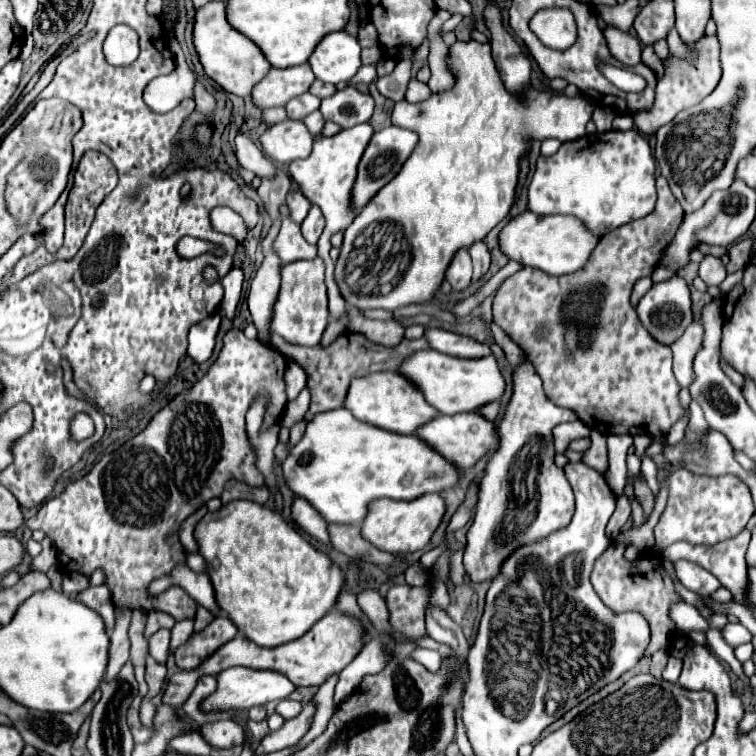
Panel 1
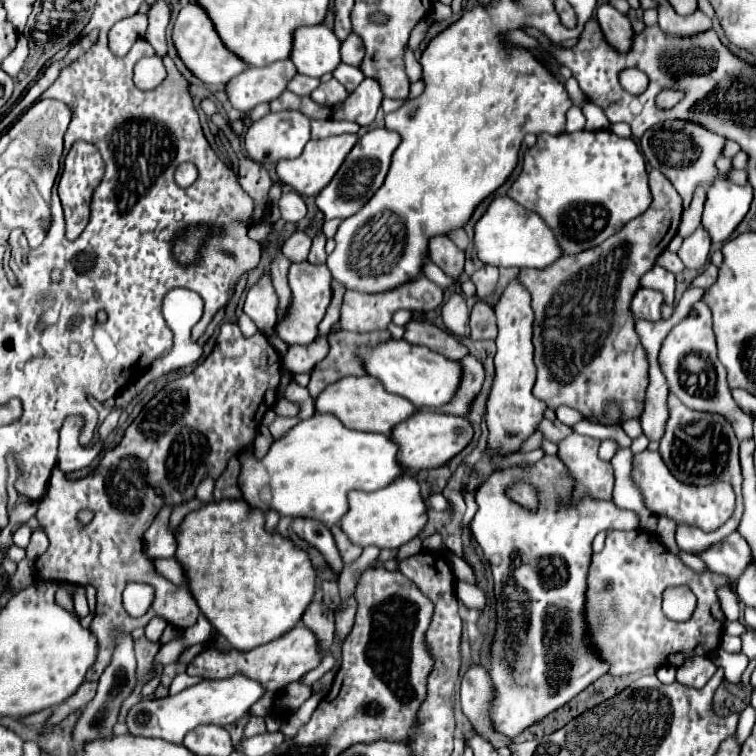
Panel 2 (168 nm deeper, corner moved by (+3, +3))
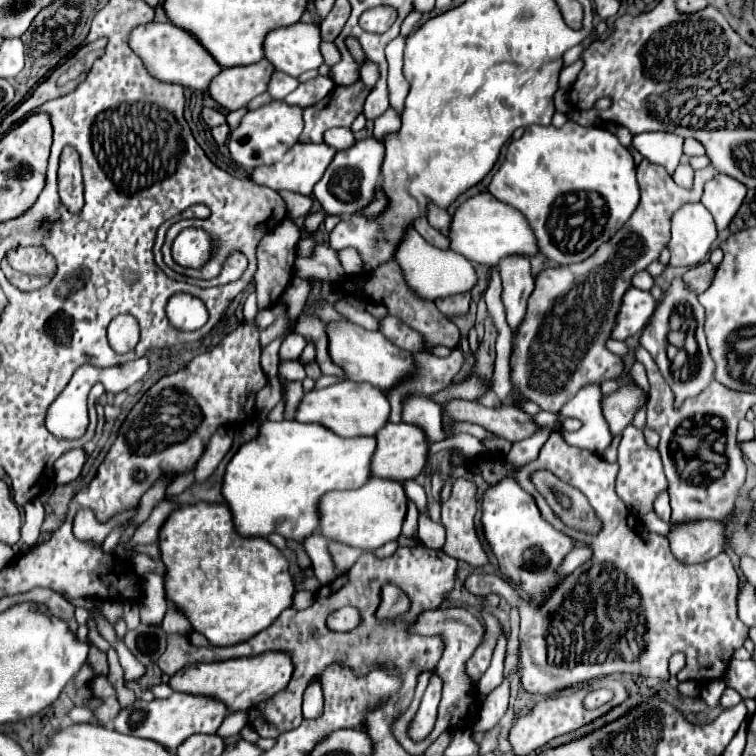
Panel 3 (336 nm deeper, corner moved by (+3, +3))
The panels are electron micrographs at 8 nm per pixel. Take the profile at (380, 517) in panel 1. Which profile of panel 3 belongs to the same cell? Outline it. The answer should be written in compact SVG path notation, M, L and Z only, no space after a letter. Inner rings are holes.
M372 477L366 485L358 489L326 493L326 497L322 497L318 503L318 531L326 539L358 547L362 551L372 551L388 541L398 539L402 531L402 521L406 517L406 503L408 499L402 489L402 483Z

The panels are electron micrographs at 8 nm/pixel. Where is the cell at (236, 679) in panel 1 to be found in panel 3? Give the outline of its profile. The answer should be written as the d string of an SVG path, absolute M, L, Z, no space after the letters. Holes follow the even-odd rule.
M172 693L168 699L154 699L150 703L136 701L136 705L126 707L114 719L114 729L124 735L134 735L142 739L152 739L166 747L168 751L176 751L182 741L186 741L194 733L216 733L228 709L218 703L218 699L186 695L186 693Z

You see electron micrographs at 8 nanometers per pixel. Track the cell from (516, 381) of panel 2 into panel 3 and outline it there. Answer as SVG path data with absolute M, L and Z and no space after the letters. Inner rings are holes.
M508 255L500 261L502 277L502 301L506 307L506 317L510 329L518 329L522 317L526 315L526 301L534 289L534 279L530 275L530 259L524 255Z

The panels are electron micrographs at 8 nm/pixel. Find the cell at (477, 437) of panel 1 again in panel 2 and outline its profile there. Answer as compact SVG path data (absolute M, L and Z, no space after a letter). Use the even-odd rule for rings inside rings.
M416 413L402 421L402 425L394 427L394 441L400 445L400 461L410 469L410 473L418 473L422 469L434 469L446 465L452 457L456 457L474 437L474 429L466 417L456 417L450 413Z

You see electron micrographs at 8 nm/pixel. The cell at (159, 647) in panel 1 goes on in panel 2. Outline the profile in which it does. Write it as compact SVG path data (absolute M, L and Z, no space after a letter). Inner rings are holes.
M160 617L152 619L152 621L146 625L146 639L152 641L152 643L158 643L160 637L162 637L162 633L164 633L164 627L166 627L166 621L164 621L164 619L160 619Z

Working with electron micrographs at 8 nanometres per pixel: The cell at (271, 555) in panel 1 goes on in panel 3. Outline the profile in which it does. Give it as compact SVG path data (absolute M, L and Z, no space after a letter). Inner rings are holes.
M200 501L174 509L160 529L158 547L166 567L166 601L188 617L192 631L202 633L216 647L254 637L292 605L296 587L286 557L262 537L238 535L236 545L236 529L224 503Z

